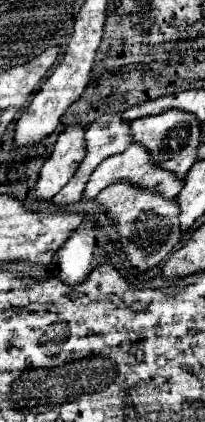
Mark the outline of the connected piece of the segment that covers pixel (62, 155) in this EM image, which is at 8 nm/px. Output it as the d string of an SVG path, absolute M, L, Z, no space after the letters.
M76 122L68 124L64 132L58 134L54 150L50 158L44 162L40 170L40 178L36 184L36 196L40 200L54 198L64 184L74 176L76 168L86 156L86 124Z

